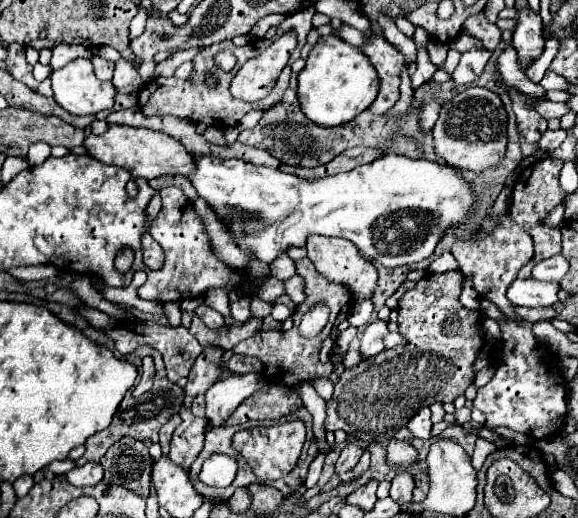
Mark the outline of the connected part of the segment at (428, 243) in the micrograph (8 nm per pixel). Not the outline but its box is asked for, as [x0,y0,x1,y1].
[190,154,480,268]

